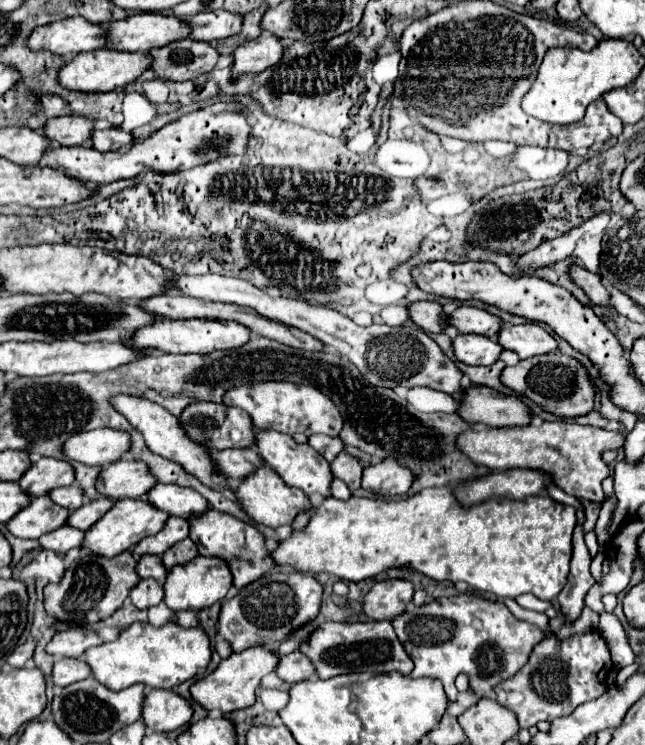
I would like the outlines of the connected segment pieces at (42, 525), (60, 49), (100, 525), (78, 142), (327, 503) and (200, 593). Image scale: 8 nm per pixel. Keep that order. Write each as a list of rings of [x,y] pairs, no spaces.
[[[48,494],[34,498],[28,508],[22,508],[12,520],[6,522],[6,528],[16,538],[40,538],[46,532],[52,532],[66,524],[68,510],[58,508]]]
[[[76,16],[34,28],[26,44],[32,48],[32,52],[46,50],[58,56],[66,56],[68,52],[78,54],[104,48],[104,32],[106,30],[102,26],[90,24],[88,20]]]
[[[124,498],[114,502],[114,506],[88,530],[88,534],[84,534],[84,542],[82,542],[82,550],[86,550],[88,554],[94,556],[104,556],[104,558],[112,558],[120,552],[130,550],[132,546],[136,546],[142,538],[156,534],[162,526],[164,520],[168,518],[166,512],[156,510],[154,506],[150,506],[146,500],[132,500],[132,498]]]
[[[82,116],[50,118],[44,126],[44,134],[50,142],[60,146],[82,146],[92,136],[94,120]]]
[[[450,486],[424,488],[422,492],[400,500],[358,496],[350,496],[348,500],[326,498],[314,508],[314,514],[302,530],[292,530],[286,540],[280,540],[276,550],[270,552],[270,558],[276,566],[290,566],[302,574],[328,572],[348,582],[374,578],[388,568],[410,564],[416,572],[432,580],[466,582],[474,590],[494,594],[496,598],[518,598],[520,594],[530,592],[540,600],[552,600],[566,584],[574,526],[576,510],[572,506],[562,506],[544,494],[524,500],[486,500],[468,510],[456,502]]]
[[[198,556],[196,560],[190,560],[188,564],[180,564],[180,566],[176,564],[176,568],[168,570],[168,576],[164,582],[164,604],[174,612],[202,610],[222,600],[226,592],[230,590],[230,586],[232,586],[232,576],[224,560]]]

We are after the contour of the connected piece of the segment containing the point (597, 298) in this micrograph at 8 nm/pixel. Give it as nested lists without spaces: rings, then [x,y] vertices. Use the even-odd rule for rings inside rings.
[[[570,266],[570,278],[572,282],[584,290],[584,294],[590,298],[592,304],[596,306],[606,306],[606,308],[614,308],[610,302],[610,294],[606,290],[606,286],[600,282],[598,274],[592,274],[580,266]]]

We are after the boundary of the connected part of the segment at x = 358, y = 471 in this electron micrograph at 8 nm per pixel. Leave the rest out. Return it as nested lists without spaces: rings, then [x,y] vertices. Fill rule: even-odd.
[[[340,452],[330,466],[332,466],[332,474],[342,478],[352,492],[360,488],[360,476],[362,476],[364,468],[360,466],[358,458],[354,458],[354,456],[346,454],[346,452]]]

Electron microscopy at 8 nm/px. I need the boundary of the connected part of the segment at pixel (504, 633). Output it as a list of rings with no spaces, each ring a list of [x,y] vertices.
[[[468,592],[440,596],[424,606],[410,604],[404,614],[394,618],[392,624],[398,640],[414,660],[414,670],[410,676],[438,678],[450,701],[457,698],[454,682],[460,672],[470,676],[472,690],[478,698],[482,698],[504,678],[516,674],[526,664],[534,644],[544,636],[534,624],[514,618],[502,600],[492,602]]]

